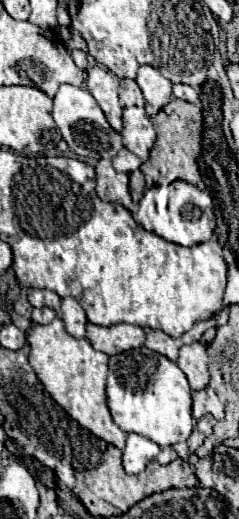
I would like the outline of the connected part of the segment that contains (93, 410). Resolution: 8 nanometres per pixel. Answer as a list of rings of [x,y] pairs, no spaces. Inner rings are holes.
[[[54,318],[50,324],[40,326],[34,324],[28,330],[28,344],[30,344],[30,366],[34,368],[36,376],[44,384],[46,392],[74,418],[82,428],[90,430],[94,436],[106,440],[116,448],[124,448],[126,432],[122,432],[106,406],[106,374],[108,374],[109,356],[92,348],[88,340],[78,340],[70,336],[64,328],[60,318]]]

